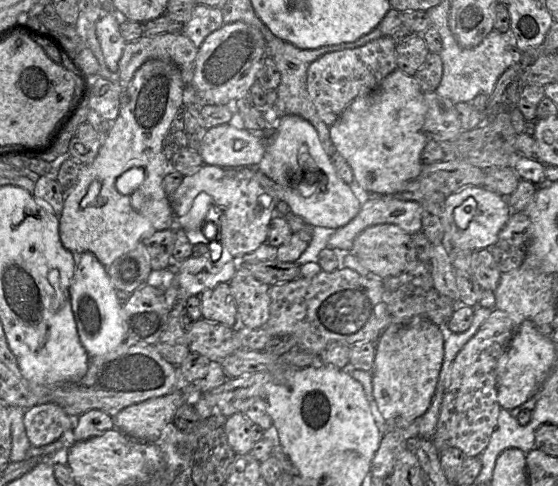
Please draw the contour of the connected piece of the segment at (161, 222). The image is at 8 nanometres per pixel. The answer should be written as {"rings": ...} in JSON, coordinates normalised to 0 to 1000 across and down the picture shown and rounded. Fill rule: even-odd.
{"rings":[[[269,121],[246,142],[229,177],[219,183],[213,235],[201,251],[174,321],[165,335],[151,337],[136,379],[116,399],[113,432],[106,444],[106,484],[118,512],[140,523],[163,519],[194,549],[278,477],[294,471],[315,475],[323,469],[321,449],[310,438],[303,403],[292,389],[294,362],[303,354],[303,337],[294,319],[294,284],[310,261],[312,245],[324,239],[333,210],[335,179],[314,130],[301,121]],[[237,344],[254,344],[260,354],[258,372],[249,385],[258,412],[251,432],[240,432],[233,403],[217,399],[208,385],[211,364]]]}

